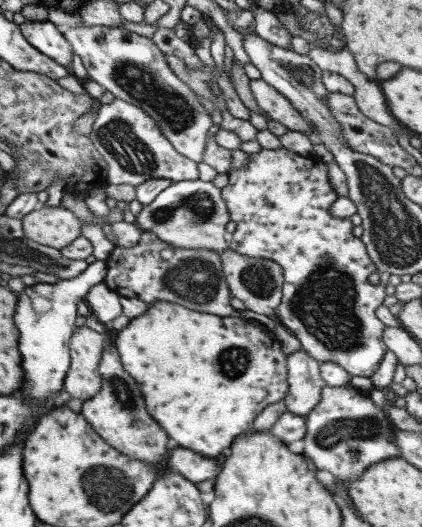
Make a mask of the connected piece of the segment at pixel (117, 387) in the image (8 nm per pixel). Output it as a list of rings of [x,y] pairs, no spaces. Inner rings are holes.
[[[113,344],[105,346],[98,364],[101,374],[101,385],[97,393],[82,402],[80,414],[87,420],[103,441],[137,461],[157,465],[167,455],[167,435],[159,425],[147,415],[143,397],[135,385],[135,381],[121,369],[119,355]],[[135,397],[135,399],[133,399]]]

